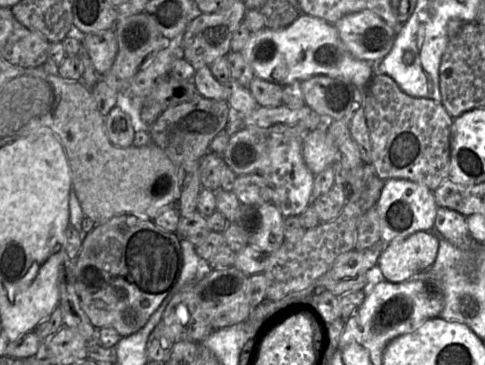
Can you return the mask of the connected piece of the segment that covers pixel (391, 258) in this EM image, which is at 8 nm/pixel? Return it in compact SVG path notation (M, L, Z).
M418 231L393 239L378 260L385 280L401 283L429 269L437 257L439 242L434 231Z

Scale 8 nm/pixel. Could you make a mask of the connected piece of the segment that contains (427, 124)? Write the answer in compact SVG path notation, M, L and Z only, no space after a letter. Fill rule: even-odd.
M374 75L366 88L364 111L372 141L372 168L381 179L409 179L434 191L450 178L454 118L441 102L409 96L390 76Z

